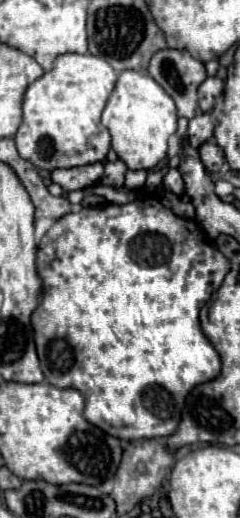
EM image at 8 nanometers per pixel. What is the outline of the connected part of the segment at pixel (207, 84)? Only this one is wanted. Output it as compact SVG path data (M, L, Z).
M217 76L207 78L201 86L199 86L199 106L203 112L211 112L213 110L213 102L215 98L223 92L223 80L219 80Z

